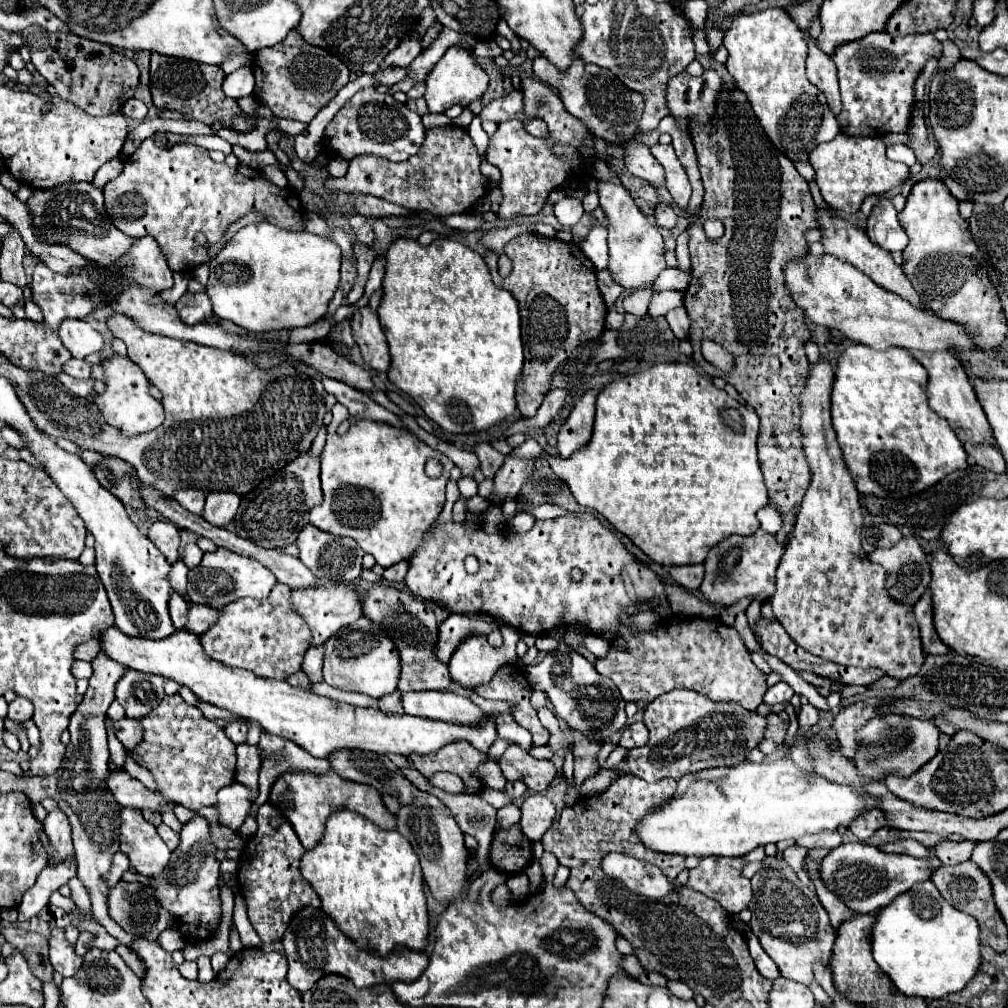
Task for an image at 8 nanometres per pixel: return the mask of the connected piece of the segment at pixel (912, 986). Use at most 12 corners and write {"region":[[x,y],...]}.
{"region":[[924,880],[876,912],[872,954],[904,996],[960,992],[978,922]]}

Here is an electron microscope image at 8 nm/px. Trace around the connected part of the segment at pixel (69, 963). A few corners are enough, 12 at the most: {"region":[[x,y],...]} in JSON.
{"region":[[50,928],[50,964],[64,978],[74,976],[82,956],[64,928]]}

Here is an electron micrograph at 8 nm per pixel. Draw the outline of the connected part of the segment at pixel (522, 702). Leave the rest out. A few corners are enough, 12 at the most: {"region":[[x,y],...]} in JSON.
{"region":[[504,664],[482,698],[512,704],[514,720],[546,746],[550,734],[530,704],[532,688],[522,666]]}

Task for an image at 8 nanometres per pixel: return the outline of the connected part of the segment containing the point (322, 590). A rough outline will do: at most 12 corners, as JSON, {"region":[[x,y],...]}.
{"region":[[354,584],[298,588],[312,646],[362,616]]}

